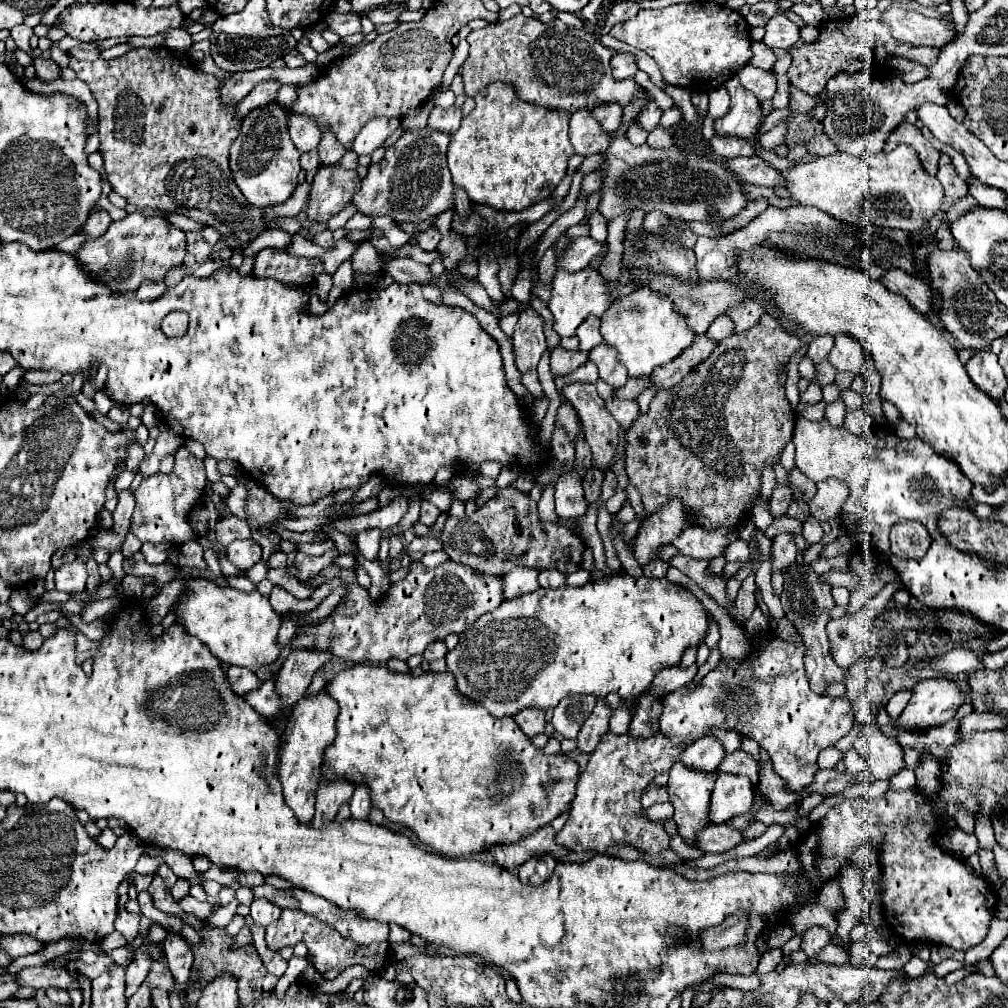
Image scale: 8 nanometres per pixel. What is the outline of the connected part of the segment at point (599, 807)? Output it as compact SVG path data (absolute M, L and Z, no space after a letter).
M604 734L596 752L590 756L586 770L580 774L576 798L570 806L570 818L556 834L556 844L572 852L606 854L618 844L626 844L656 858L668 848L670 836L662 822L654 822L644 814L640 798L660 772L668 772L684 748L668 744L664 736L632 738L630 734Z

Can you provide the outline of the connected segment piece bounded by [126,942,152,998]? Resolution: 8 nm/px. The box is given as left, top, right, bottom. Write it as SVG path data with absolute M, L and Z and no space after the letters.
M146 942L140 948L136 948L136 960L126 968L126 998L130 998L140 988L140 984L146 980L150 972L152 960L144 952L144 948L146 948Z

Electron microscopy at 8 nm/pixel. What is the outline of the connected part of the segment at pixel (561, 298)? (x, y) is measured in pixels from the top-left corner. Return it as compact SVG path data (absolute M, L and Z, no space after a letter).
M558 268L554 282L552 282L552 294L548 300L548 310L554 316L554 332L558 336L574 336L576 328L590 316L602 316L610 306L610 298L608 298L608 290L604 286L604 278L600 276L598 270L594 268L584 268L576 274L570 274L562 268Z

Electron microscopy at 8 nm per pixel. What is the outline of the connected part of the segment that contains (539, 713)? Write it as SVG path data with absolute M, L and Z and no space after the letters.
M526 708L526 710L520 710L516 716L514 716L516 724L522 728L522 732L526 736L536 736L536 734L542 734L544 732L544 726L546 726L546 720L544 720L544 710L540 708Z

